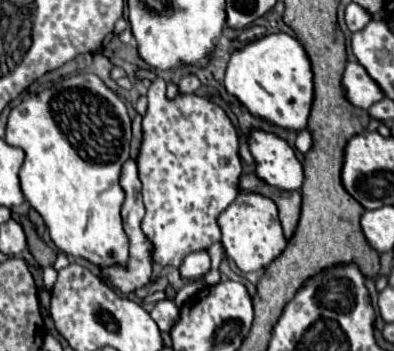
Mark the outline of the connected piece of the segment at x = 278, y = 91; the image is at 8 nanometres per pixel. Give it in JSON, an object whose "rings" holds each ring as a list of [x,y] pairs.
{"rings":[[[269,34],[233,52],[227,66],[227,90],[255,118],[267,120],[283,130],[303,130],[313,102],[313,74],[301,42],[289,34]]]}

